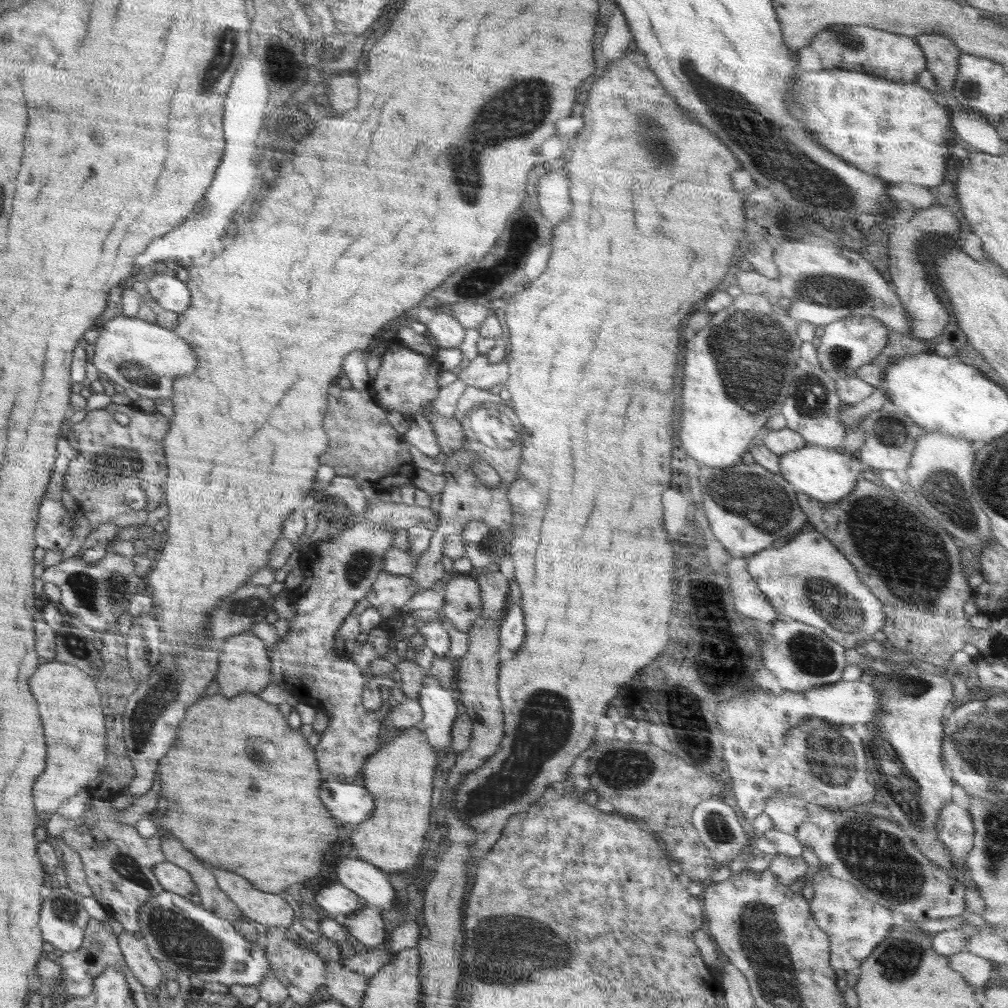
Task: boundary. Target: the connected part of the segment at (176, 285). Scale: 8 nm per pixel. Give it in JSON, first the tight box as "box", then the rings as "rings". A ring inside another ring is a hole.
{"box":[146,268,190,313],"rings":[[[172,268],[169,270],[158,270],[146,282],[146,288],[148,288],[148,294],[164,310],[181,313],[190,306],[190,292],[186,284],[176,277]]]}

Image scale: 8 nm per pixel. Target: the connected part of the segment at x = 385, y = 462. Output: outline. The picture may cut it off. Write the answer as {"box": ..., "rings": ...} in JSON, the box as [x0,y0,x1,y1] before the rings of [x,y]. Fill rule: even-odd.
{"box":[319,386,416,492],"rings":[[[332,386],[332,390],[328,390],[327,410],[323,429],[328,435],[330,446],[319,460],[321,465],[330,464],[338,477],[352,477],[358,484],[369,482],[378,492],[411,484],[416,466],[408,443],[387,421],[386,411],[369,389]]]}

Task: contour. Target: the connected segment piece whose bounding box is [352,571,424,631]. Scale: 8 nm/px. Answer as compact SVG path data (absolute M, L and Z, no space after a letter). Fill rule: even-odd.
M386 571L378 573L378 578L374 581L372 588L369 590L369 593L360 601L357 602L357 605L353 608L352 614L362 614L364 610L370 607L377 608L380 611L380 614L383 620L380 622L379 627L382 630L388 631L386 626L387 624L382 624L386 618L391 614L398 613L400 608L406 604L416 592L422 592L419 586L416 586L415 583L406 575L396 575L390 574Z

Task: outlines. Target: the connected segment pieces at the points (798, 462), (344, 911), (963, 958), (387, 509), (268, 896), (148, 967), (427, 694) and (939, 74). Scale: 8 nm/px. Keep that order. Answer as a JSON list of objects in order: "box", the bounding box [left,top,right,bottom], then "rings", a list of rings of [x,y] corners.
[{"box":[779,443,870,502],"rings":[[[807,443],[798,450],[779,455],[780,476],[786,479],[797,492],[806,493],[822,502],[836,502],[847,497],[854,490],[862,470],[870,470],[865,462],[854,460],[844,452]]]},{"box":[315,882,366,919],"rings":[[[336,882],[318,890],[315,900],[324,910],[330,912],[330,917],[341,919],[356,914],[363,904],[366,905],[361,896]]]},{"box":[949,950,997,988],"rings":[[[964,950],[949,957],[949,967],[960,972],[969,985],[983,988],[995,980],[997,975],[992,970],[992,961]]]},{"box":[362,499,440,532],"rings":[[[379,499],[368,502],[362,519],[370,520],[374,524],[389,524],[392,528],[403,532],[420,522],[435,529],[440,522],[438,513],[434,513],[430,507],[408,505],[402,502],[385,503]]]},{"box":[214,868,298,928],"rings":[[[214,868],[217,885],[251,922],[291,928],[298,923],[293,908],[281,894],[258,890],[247,878]]]},{"box":[117,931,164,989],"rings":[[[122,931],[117,935],[123,959],[132,971],[132,974],[144,986],[158,989],[164,979],[163,970],[158,967],[157,961],[149,953],[146,943],[136,934]]]},{"box":[419,675,459,758],"rings":[[[428,675],[423,682],[423,687],[419,692],[420,707],[422,707],[423,717],[420,727],[426,734],[436,752],[438,758],[443,758],[444,752],[450,751],[451,728],[454,719],[459,716],[456,702],[452,690],[444,688],[441,682]]]},{"box":[914,34,961,92],"rings":[[[921,34],[920,36],[916,35],[914,39],[923,50],[924,56],[926,57],[925,68],[934,75],[934,82],[938,88],[946,92],[952,92],[960,66],[961,50],[948,37],[940,34]]]}]

